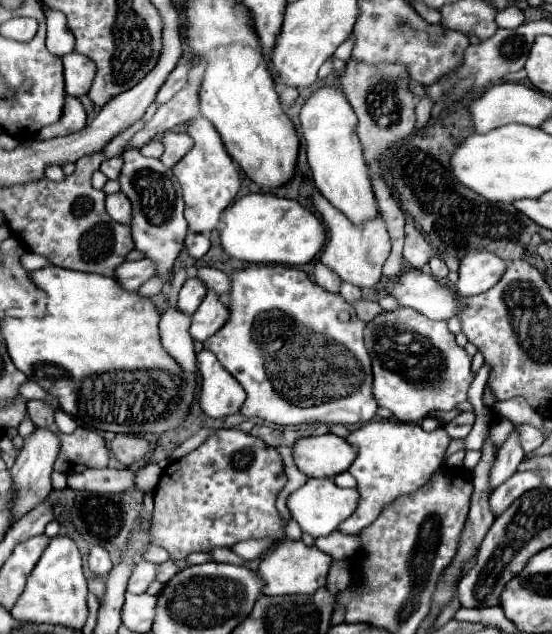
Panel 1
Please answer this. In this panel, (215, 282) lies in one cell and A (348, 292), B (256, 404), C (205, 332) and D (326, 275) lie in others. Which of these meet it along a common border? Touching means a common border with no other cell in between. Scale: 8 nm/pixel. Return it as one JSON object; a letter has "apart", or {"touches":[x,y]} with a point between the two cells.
{"A":"apart","B":{"touches":[230,290]},"C":{"touches":[218,296]},"D":"apart"}

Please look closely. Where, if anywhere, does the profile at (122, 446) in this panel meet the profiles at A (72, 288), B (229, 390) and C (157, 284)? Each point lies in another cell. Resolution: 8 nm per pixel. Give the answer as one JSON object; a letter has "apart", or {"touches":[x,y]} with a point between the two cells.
{"A":{"touches":[129,434]},"B":"apart","C":"apart"}

